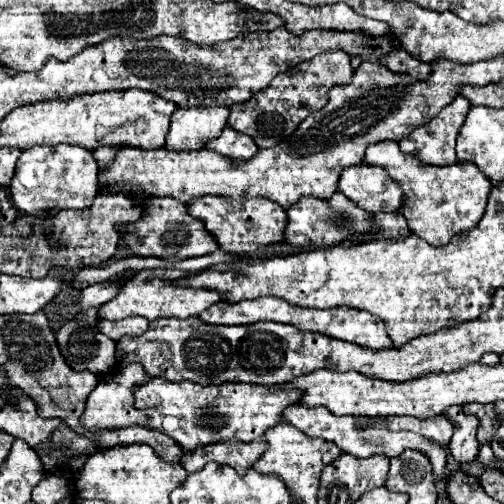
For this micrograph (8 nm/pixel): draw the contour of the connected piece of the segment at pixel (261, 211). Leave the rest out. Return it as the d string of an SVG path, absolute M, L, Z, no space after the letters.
M204 196L192 204L188 204L188 212L192 216L204 220L210 234L216 236L220 248L226 254L252 256L268 246L276 246L284 242L284 230L288 224L288 214L280 204L264 200L264 198L240 198L240 200L220 200L218 196Z

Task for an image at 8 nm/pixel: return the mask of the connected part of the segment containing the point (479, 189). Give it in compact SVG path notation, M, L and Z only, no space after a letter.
M394 140L372 144L366 150L364 162L386 168L390 178L400 184L404 202L398 212L406 218L410 232L424 238L432 246L446 246L452 236L474 228L480 222L480 216L484 216L492 184L472 162L428 166L410 154L402 154L398 142Z

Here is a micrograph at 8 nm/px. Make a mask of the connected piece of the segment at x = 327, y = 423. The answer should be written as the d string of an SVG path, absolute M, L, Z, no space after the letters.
M292 404L292 406L288 406L282 412L282 422L292 424L300 432L304 432L306 436L324 438L328 442L334 442L344 452L354 454L358 458L370 458L374 454L384 454L388 458L394 458L394 456L400 456L406 448L412 448L412 450L424 452L430 458L430 462L434 466L434 476L438 480L444 480L448 476L448 460L446 460L446 448L444 446L438 446L434 442L428 442L426 438L422 438L422 436L418 436L414 432L390 432L380 422L380 418L374 418L374 424L370 428L366 428L366 430L356 428L356 420L358 418L354 418L354 416L332 416L326 408L304 408L300 404Z

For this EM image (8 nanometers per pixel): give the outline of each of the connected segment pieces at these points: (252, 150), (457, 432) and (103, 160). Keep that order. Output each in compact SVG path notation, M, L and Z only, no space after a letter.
M226 126L220 134L220 138L208 142L210 150L218 152L218 154L224 154L232 160L250 160L256 152L258 152L258 146L254 140L250 140L248 134L242 134L242 132L236 132L234 128Z
M446 408L444 414L446 418L450 418L452 426L454 426L454 436L448 444L452 456L460 462L472 462L478 454L480 442L476 440L476 428L478 428L478 420L474 420L474 416L466 416L462 412L462 408Z
M100 146L100 148L96 148L92 154L94 154L94 158L96 158L96 162L98 162L100 166L106 166L106 164L112 162L112 158L114 158L116 152L118 152L116 146Z

